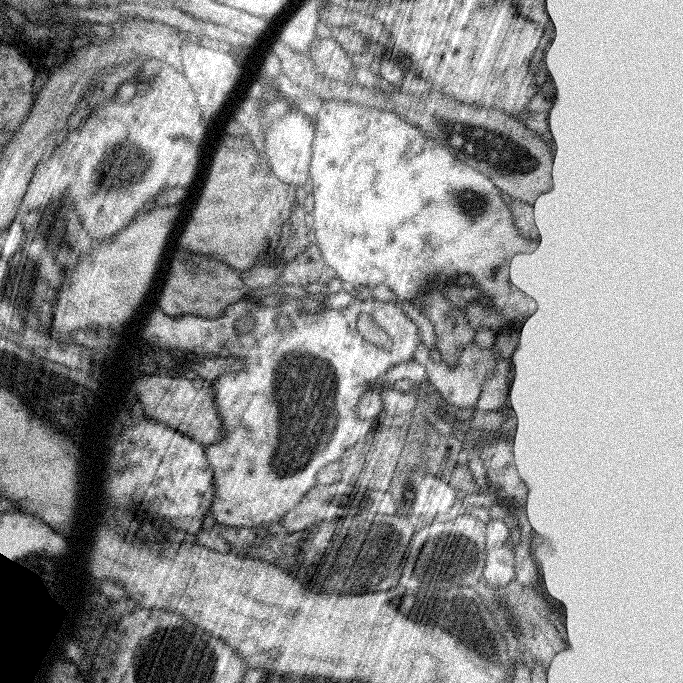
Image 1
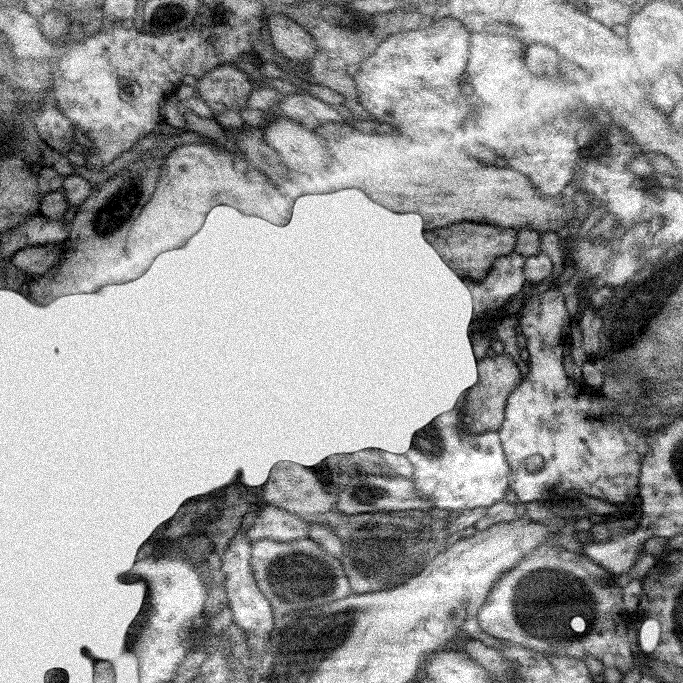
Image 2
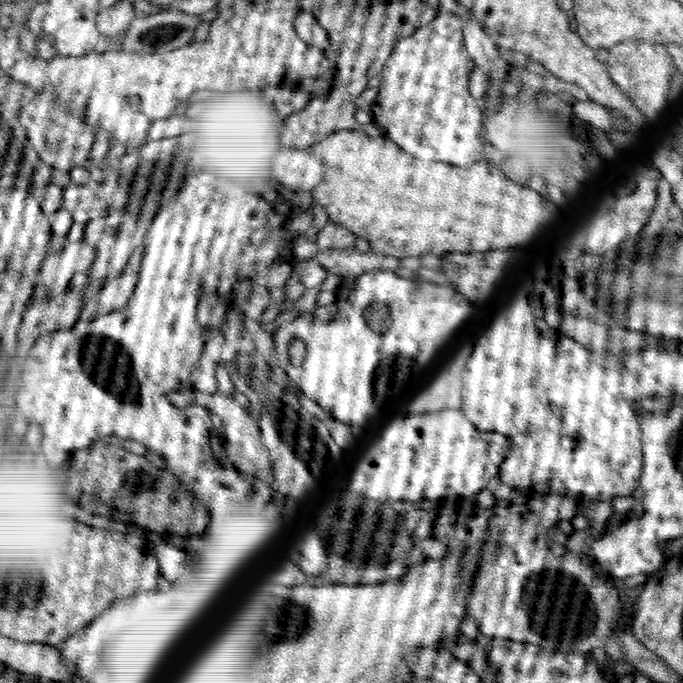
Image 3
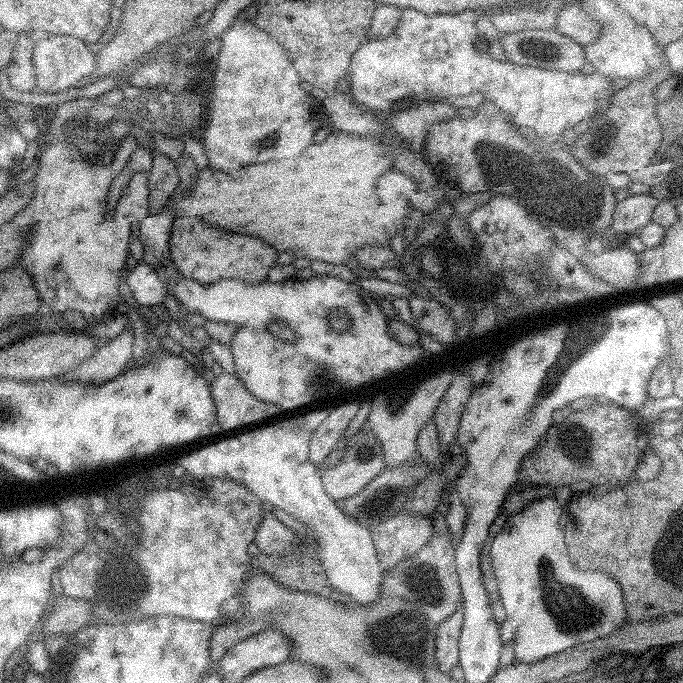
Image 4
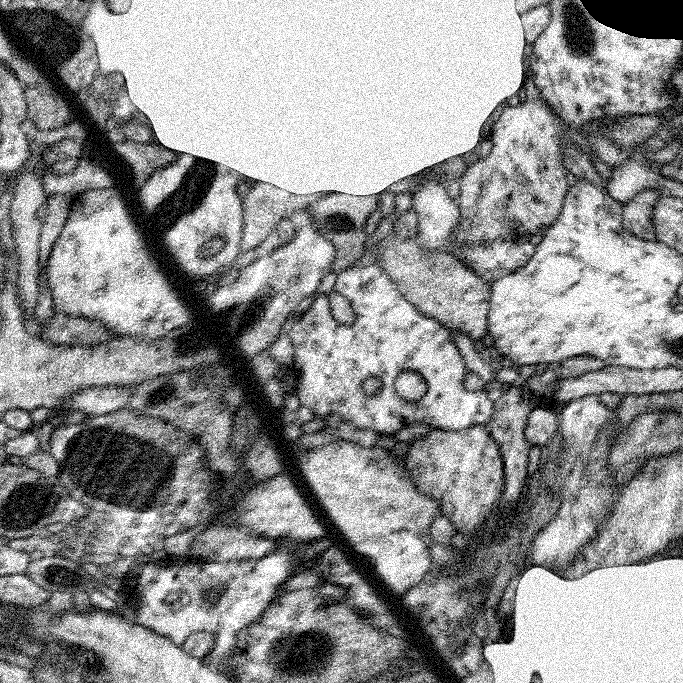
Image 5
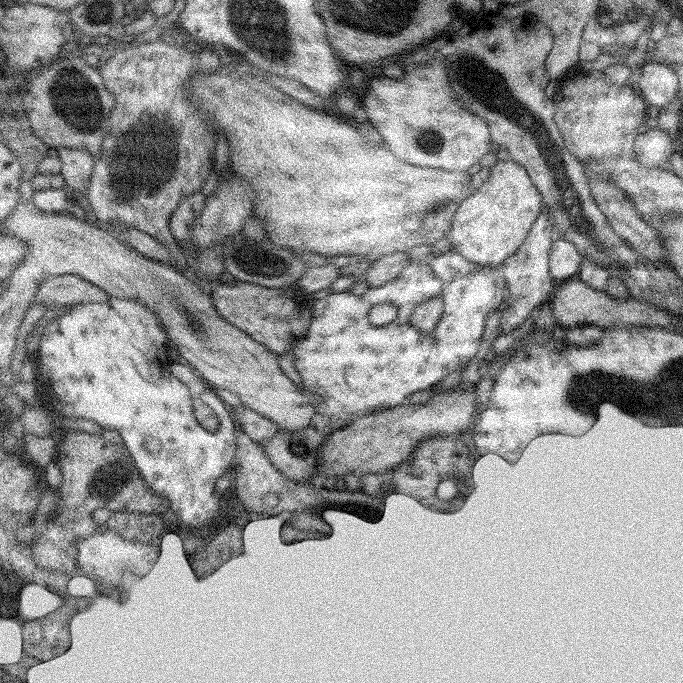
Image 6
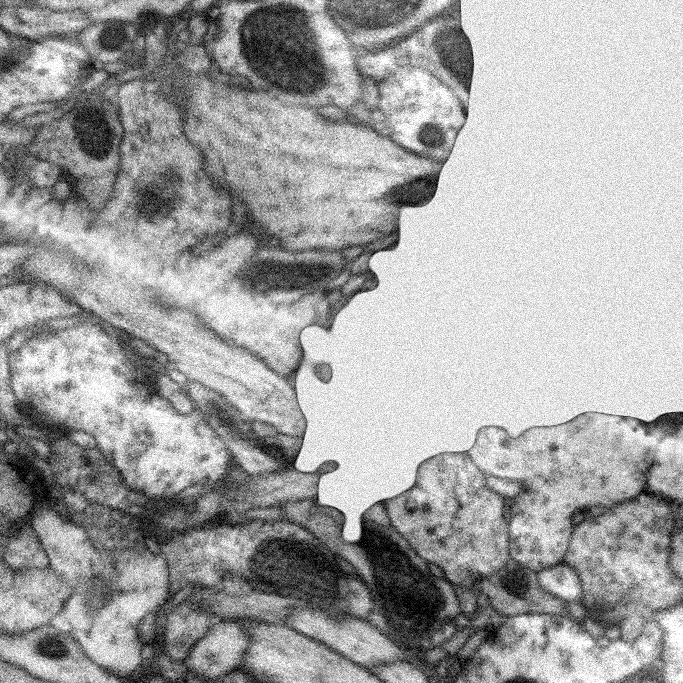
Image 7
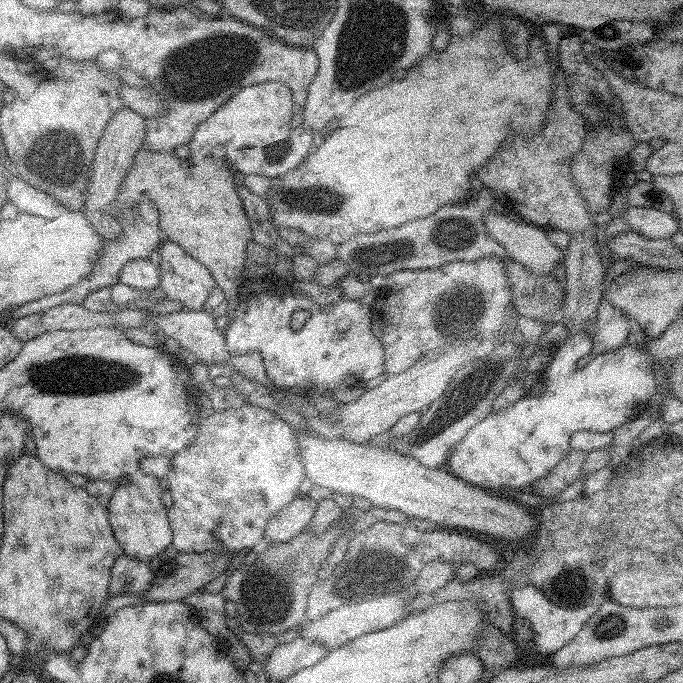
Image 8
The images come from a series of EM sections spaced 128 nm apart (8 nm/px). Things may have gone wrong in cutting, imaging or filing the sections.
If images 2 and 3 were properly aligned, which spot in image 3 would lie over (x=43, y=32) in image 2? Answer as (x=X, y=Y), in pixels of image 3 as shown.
(x=29, y=43)

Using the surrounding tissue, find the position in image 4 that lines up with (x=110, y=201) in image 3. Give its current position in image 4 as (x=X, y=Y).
(x=601, y=210)

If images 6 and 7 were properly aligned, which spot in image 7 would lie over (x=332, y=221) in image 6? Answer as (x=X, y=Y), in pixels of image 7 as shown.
(x=344, y=212)

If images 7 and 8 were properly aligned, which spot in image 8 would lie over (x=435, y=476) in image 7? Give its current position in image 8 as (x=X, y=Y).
(x=238, y=470)

